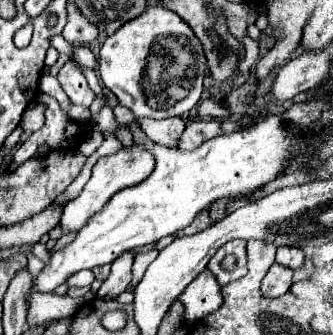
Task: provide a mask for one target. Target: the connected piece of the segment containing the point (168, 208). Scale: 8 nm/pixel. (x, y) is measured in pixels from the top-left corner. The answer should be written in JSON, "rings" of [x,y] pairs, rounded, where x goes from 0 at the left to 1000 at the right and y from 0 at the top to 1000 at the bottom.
{"rings":[[[799,346],[781,364],[751,370],[739,388],[637,412],[577,454],[505,448],[462,430],[408,370],[390,370],[390,388],[420,436],[468,460],[462,513],[432,543],[348,573],[318,615],[258,663],[222,722],[156,752],[150,782],[102,830],[90,872],[162,872],[234,806],[336,788],[372,752],[408,746],[432,728],[468,728],[480,710],[565,675],[589,639],[625,621],[649,591],[751,579],[823,531],[853,525],[877,484],[901,460],[925,460],[943,436],[937,412],[865,388],[865,376],[841,364],[841,346]]]}

